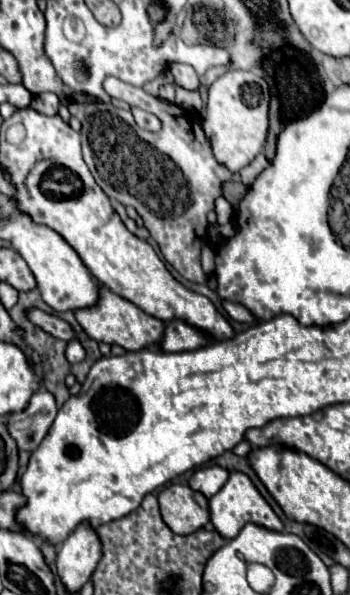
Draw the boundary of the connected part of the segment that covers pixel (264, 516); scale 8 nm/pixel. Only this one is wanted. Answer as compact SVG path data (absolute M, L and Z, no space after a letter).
M230 473L230 479L226 485L210 499L210 521L214 529L224 537L224 539L234 539L244 527L244 523L260 523L260 527L268 527L270 531L282 531L284 525L278 519L278 515L272 511L272 507L264 501L264 497L258 493L258 489L252 485L252 481L244 473Z

